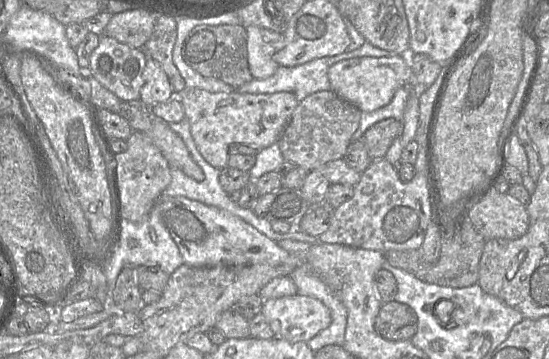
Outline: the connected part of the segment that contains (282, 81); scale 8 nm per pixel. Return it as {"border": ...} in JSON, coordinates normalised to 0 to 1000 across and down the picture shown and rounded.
{"border":[[[665,114],[652,136],[627,145],[608,156],[594,156],[574,162],[554,178],[541,184],[519,187],[508,184],[505,198],[485,220],[459,220],[455,228],[441,237],[437,245],[428,248],[434,259],[455,262],[492,262],[503,256],[530,256],[537,265],[543,284],[548,284],[559,267],[581,256],[603,251],[603,234],[597,217],[597,192],[610,175],[654,159],[710,159],[716,148],[687,134]]]}

